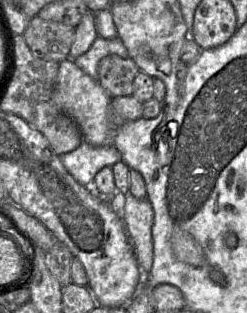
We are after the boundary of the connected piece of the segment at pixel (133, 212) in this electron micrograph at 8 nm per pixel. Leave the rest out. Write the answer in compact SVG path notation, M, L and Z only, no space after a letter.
M127 194L121 209L128 238L132 245L137 263L144 274L153 264L152 225L154 212L147 199L139 200Z

